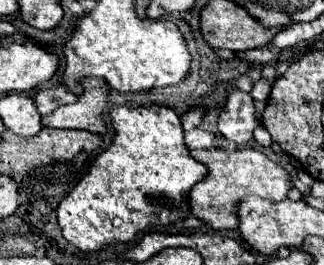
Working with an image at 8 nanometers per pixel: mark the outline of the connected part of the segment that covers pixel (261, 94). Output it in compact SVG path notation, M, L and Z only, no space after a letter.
M256 82L251 90L251 96L256 101L266 102L271 92L272 83Z

